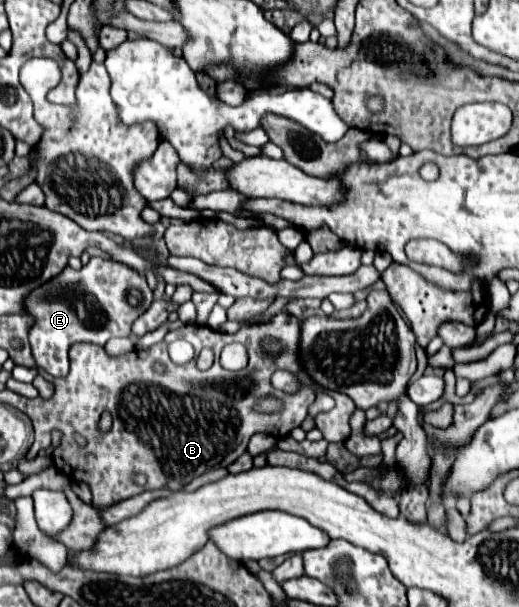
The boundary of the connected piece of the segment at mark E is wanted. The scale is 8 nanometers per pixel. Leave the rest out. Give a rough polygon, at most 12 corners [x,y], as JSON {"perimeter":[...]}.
{"perimeter":[[92,257],[26,297],[36,367],[66,377],[70,345],[128,337],[152,291]]}

